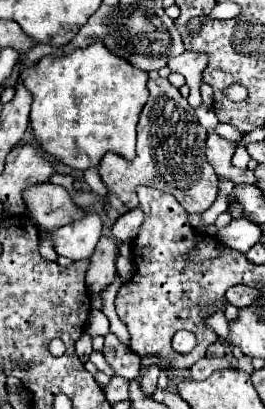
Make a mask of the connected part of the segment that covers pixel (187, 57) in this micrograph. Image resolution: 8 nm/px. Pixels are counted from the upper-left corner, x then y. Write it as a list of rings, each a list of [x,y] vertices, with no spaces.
[[[185,51],[183,55],[169,61],[169,69],[181,73],[185,77],[187,85],[191,87],[191,97],[189,97],[191,107],[199,107],[203,104],[200,87],[203,83],[201,73],[203,73],[205,67],[207,67],[207,55],[197,53],[197,51]]]

